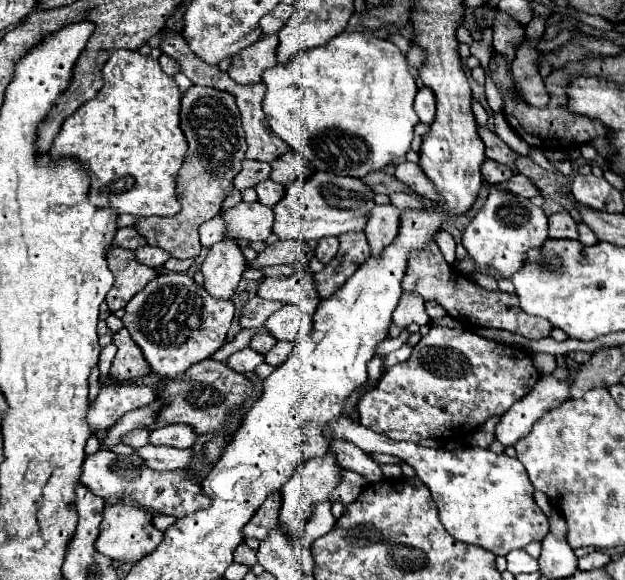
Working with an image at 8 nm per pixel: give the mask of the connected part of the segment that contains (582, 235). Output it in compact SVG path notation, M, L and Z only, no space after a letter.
M582 222L578 224L578 240L580 240L582 244L586 244L586 246L592 246L592 244L598 242L598 238L594 236L594 232L590 232L588 226L582 224Z

